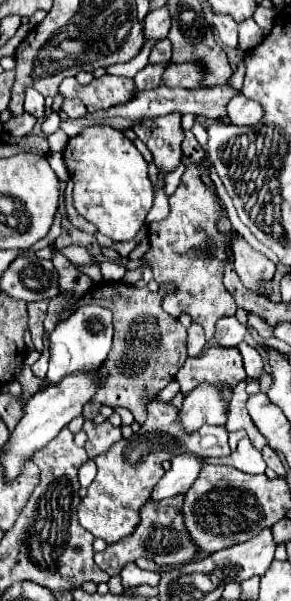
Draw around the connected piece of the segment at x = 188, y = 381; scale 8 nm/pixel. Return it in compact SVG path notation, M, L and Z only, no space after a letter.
M215 345L203 349L197 357L189 357L175 379L181 385L181 391L187 395L201 383L223 383L235 387L245 377L247 375L239 349L225 349Z

